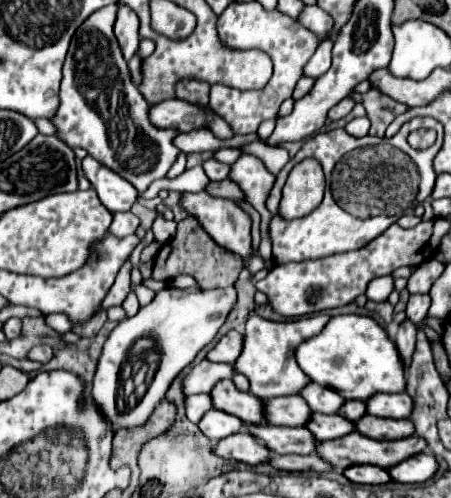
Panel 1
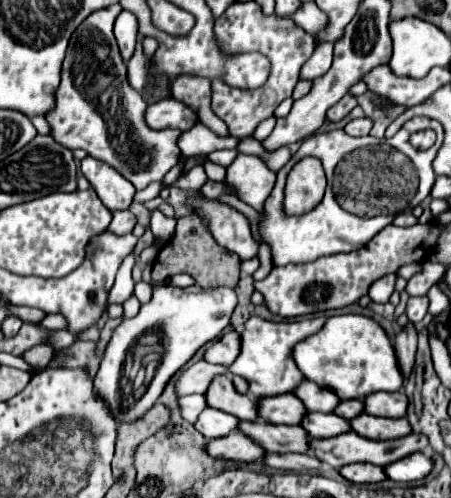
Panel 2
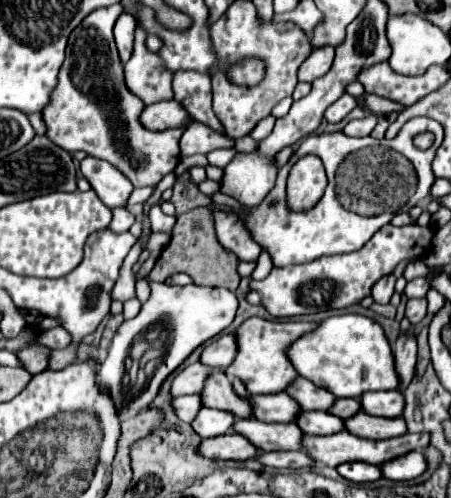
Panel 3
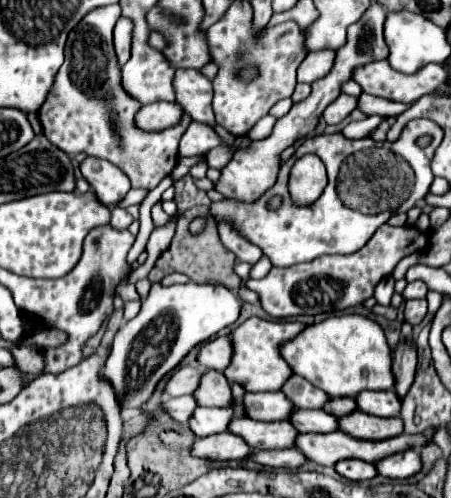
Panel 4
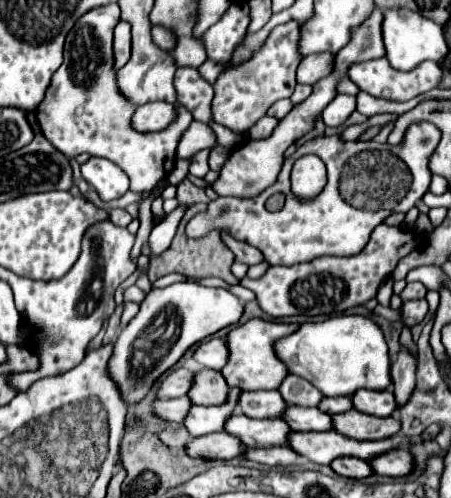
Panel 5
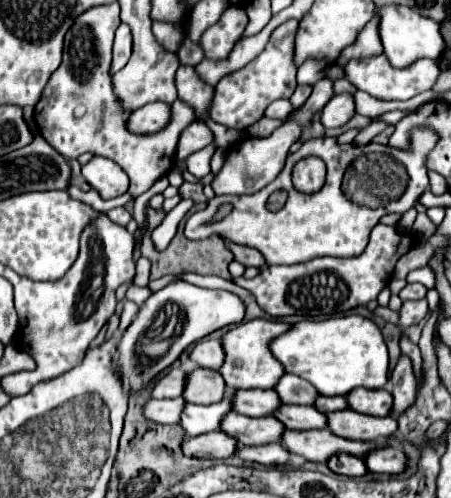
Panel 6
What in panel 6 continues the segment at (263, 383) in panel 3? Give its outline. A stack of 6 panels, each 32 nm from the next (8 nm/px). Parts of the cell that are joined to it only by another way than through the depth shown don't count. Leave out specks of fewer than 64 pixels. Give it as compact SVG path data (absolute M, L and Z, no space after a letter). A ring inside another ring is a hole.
M264 318L242 322L242 324L236 324L234 328L230 328L222 336L226 360L220 368L220 374L226 380L226 386L228 388L240 388L240 390L274 388L280 382L280 376L284 376L284 366L274 360L272 352L268 352L268 344L276 336L282 336L284 332L288 332L288 328L292 328L292 326L284 324L284 322L276 322L276 320L264 320Z

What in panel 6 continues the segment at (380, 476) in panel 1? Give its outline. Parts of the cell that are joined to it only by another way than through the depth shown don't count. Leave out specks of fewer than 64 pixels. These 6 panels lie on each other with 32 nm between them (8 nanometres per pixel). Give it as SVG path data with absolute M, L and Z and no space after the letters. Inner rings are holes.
M336 454L328 460L328 466L332 472L342 474L342 476L350 476L350 478L360 478L364 474L368 474L368 468L364 464L362 458L356 456L348 456L348 454Z

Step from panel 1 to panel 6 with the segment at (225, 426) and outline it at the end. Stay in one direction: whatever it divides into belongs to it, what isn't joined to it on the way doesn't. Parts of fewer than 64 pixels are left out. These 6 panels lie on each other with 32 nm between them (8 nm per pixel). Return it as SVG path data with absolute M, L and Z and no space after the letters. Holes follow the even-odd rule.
M226 391L224 400L218 404L210 406L196 406L196 404L186 404L184 414L182 414L182 428L186 430L188 436L200 436L206 432L220 430L220 420L232 410L232 393Z

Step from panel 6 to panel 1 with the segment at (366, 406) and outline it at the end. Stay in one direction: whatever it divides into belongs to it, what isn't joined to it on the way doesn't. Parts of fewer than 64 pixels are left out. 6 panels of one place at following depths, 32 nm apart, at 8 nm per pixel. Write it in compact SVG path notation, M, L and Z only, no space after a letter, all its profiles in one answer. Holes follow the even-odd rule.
M402 392L402 394L376 394L372 400L366 402L368 414L380 416L380 418L410 418L414 402L412 398Z

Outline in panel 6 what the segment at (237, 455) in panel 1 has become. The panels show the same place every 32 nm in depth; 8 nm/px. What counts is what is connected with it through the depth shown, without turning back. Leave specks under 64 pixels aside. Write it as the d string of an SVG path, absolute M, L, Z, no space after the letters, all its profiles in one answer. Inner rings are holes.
M222 430L216 432L208 432L204 436L196 436L196 438L186 438L182 444L182 450L186 456L192 458L230 458L236 454L238 448L238 440L232 440L232 436L228 436Z

